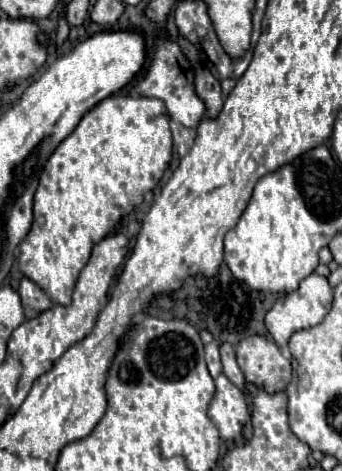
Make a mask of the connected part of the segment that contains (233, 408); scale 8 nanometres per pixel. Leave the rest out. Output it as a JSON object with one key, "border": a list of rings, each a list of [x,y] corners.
{"border":[[[223,373],[215,379],[215,395],[209,403],[209,419],[219,429],[221,439],[233,441],[241,435],[245,423],[251,419],[245,395]]]}

